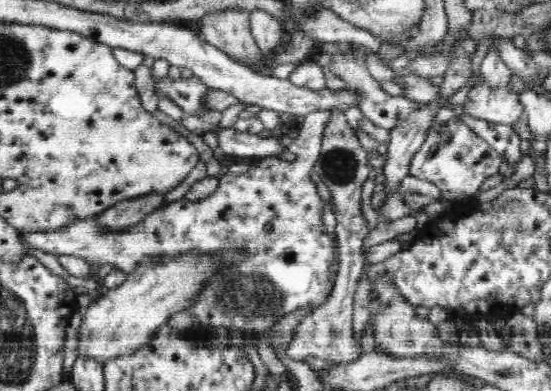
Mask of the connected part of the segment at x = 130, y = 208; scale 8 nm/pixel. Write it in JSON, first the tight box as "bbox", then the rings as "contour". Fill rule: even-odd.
{"bbox":[98,194,166,231],"contour":[[[154,194],[122,201],[98,215],[98,221],[108,231],[121,231],[138,224],[148,213],[156,210],[166,194]]]}

